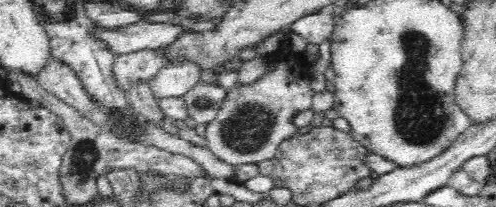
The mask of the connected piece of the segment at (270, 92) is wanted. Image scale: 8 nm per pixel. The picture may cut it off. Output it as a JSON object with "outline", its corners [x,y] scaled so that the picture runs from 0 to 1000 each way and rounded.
{"outline":[[[567,237],[536,275],[536,333],[500,401],[476,401],[460,430],[438,560],[415,599],[413,667],[429,754],[470,807],[550,763],[567,686],[591,667],[603,614],[591,594],[599,551],[629,527],[625,396],[607,406],[603,367],[575,367],[575,271]]]}

